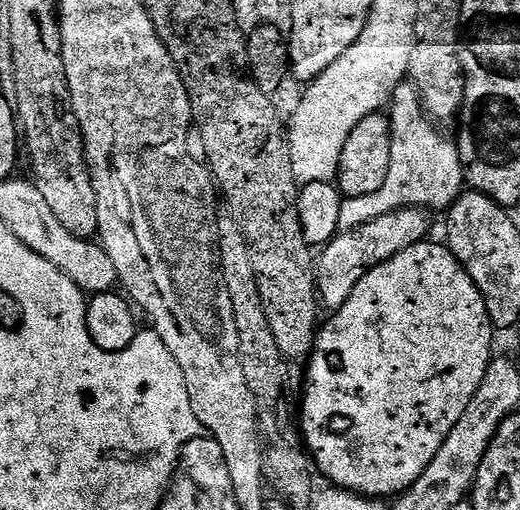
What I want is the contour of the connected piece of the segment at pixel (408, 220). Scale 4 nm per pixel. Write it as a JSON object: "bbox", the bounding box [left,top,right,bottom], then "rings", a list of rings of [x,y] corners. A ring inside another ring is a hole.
{"bbox":[317,205,433,310],"rings":[[[410,205],[365,223],[355,230],[338,234],[322,250],[324,253],[317,261],[318,292],[324,306],[326,303],[331,310],[338,310],[344,306],[353,294],[354,288],[371,270],[403,253],[407,248],[426,242],[430,238],[429,230],[433,227],[433,219],[429,215],[432,214],[428,210]]]}

